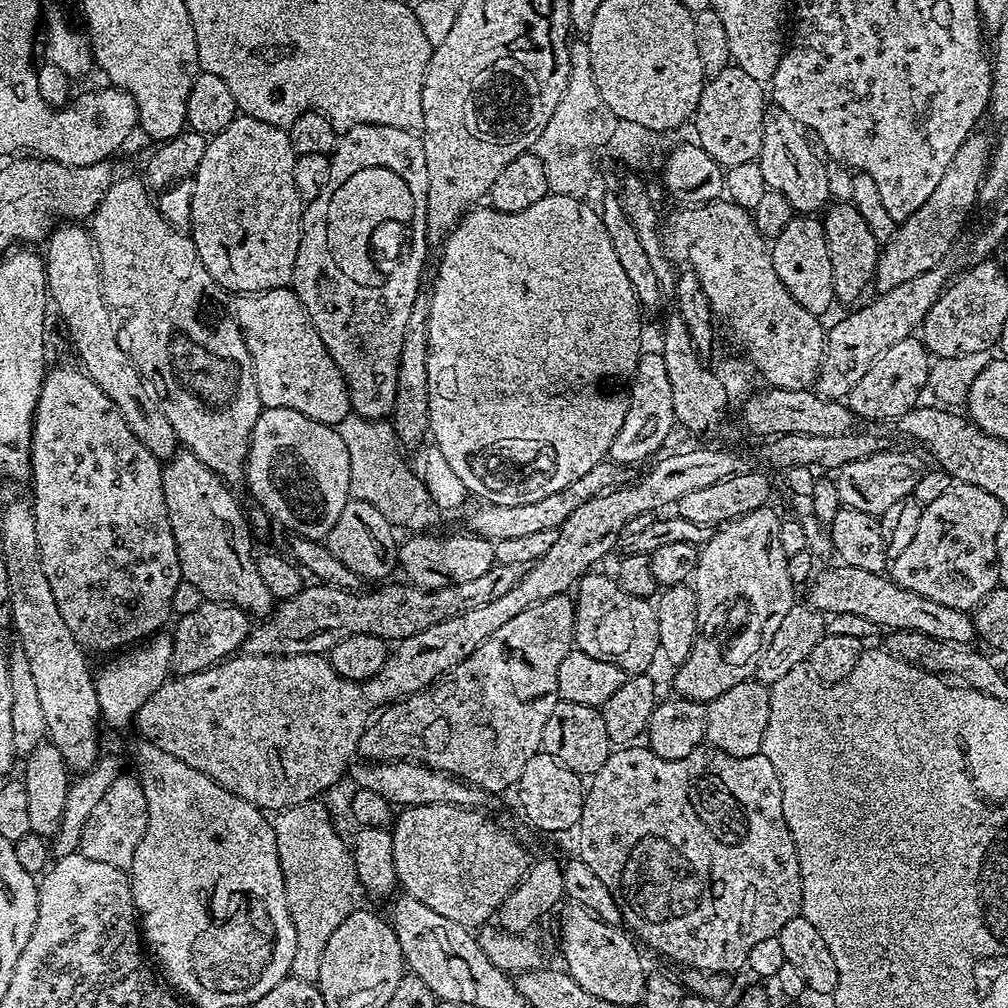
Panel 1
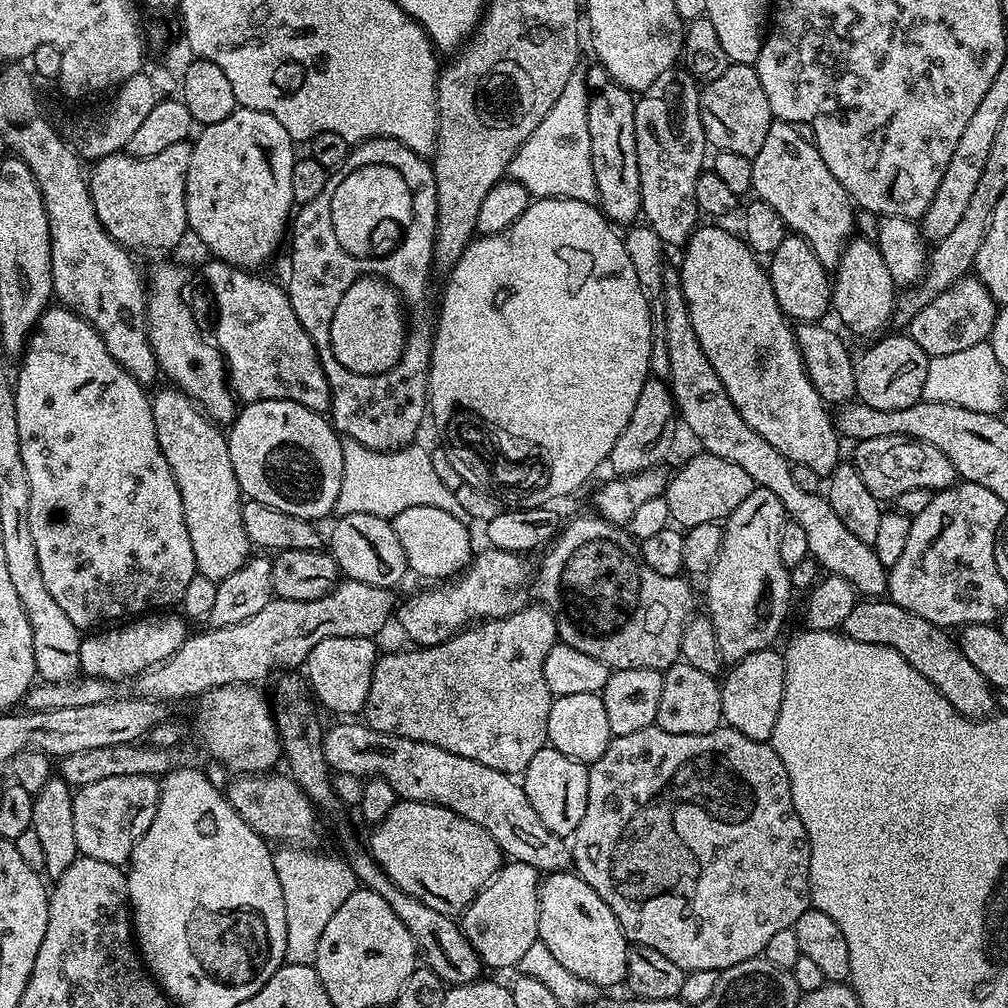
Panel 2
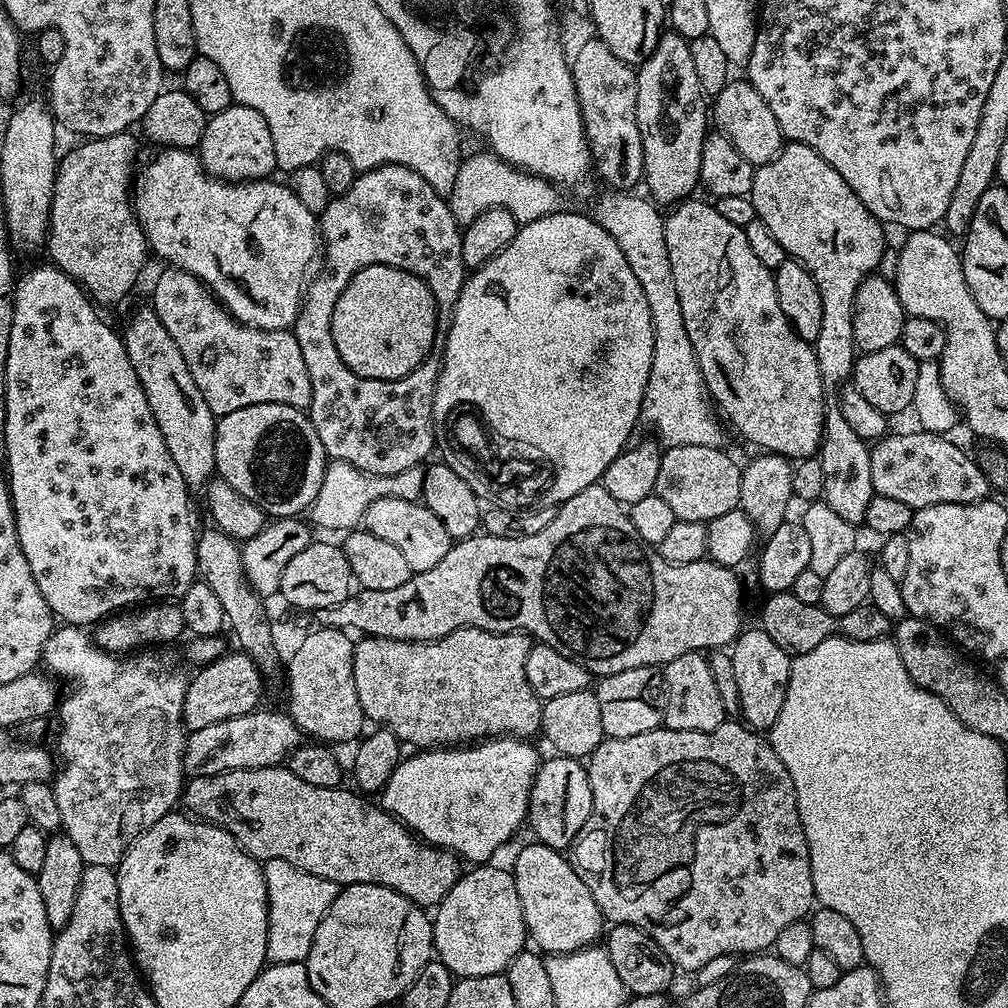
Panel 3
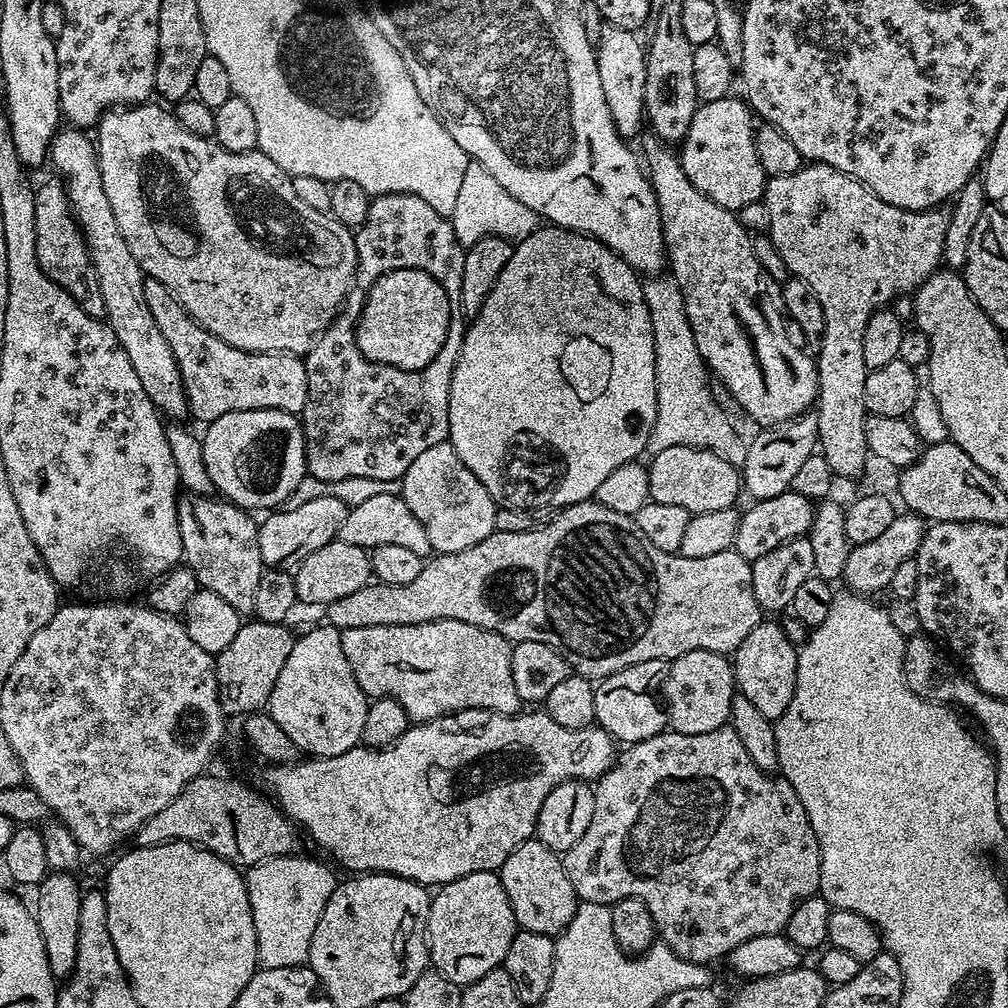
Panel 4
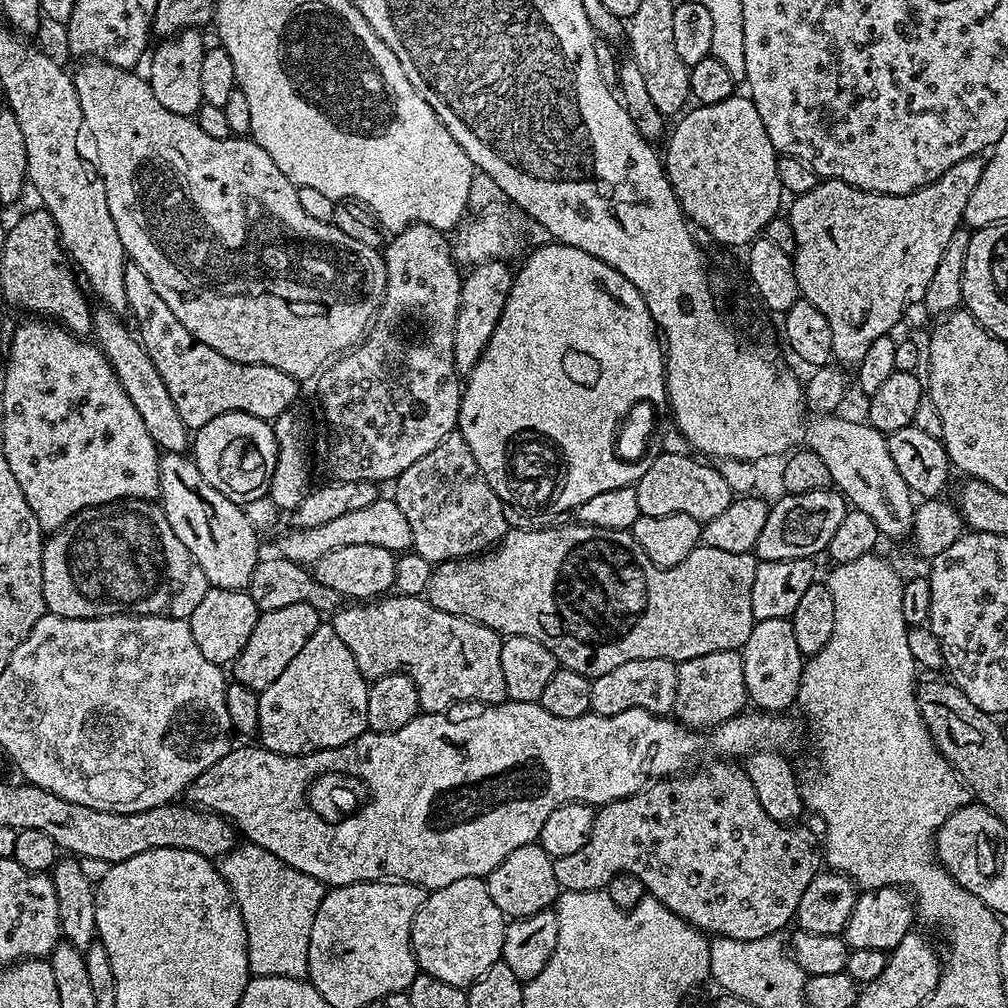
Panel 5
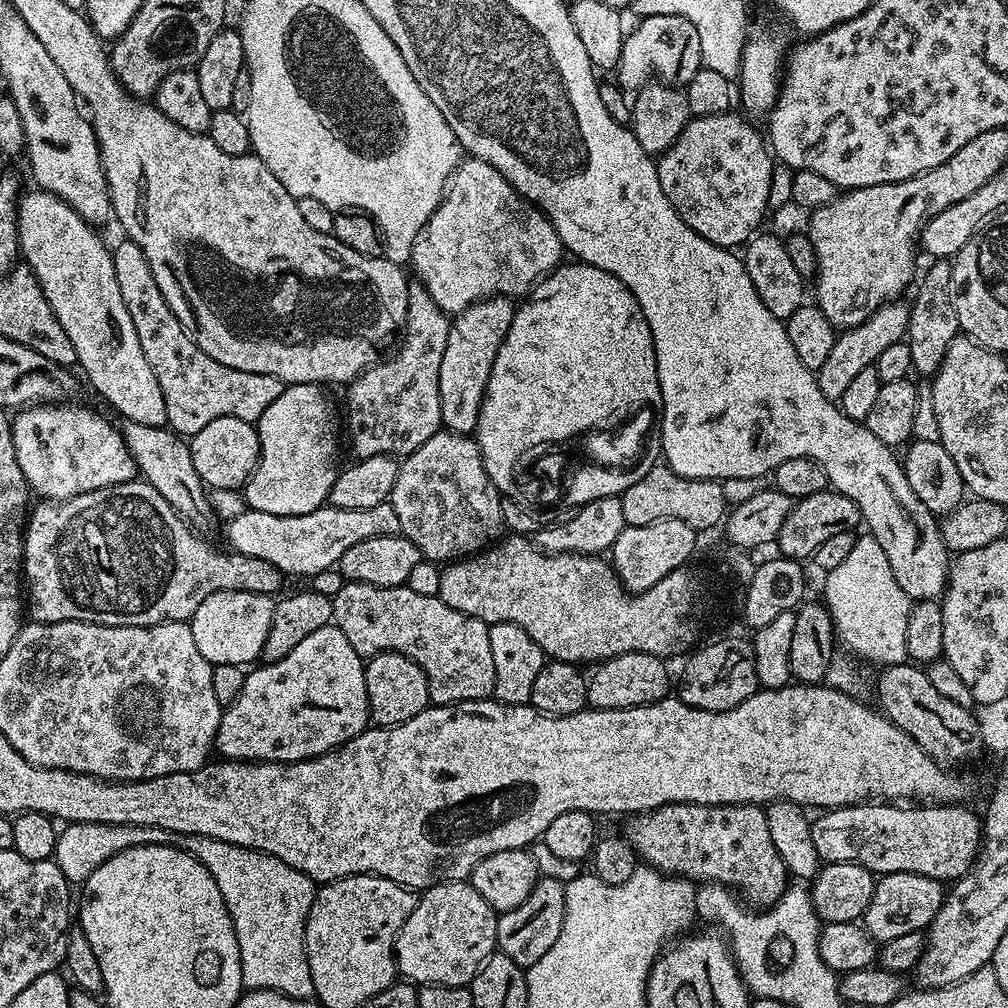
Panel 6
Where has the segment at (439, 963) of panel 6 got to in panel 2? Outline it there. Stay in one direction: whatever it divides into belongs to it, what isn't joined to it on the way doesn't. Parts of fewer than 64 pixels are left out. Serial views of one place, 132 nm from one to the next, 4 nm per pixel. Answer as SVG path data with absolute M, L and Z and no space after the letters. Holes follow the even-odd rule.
M513 860L505 863L492 881L469 902L462 913L462 927L464 937L480 955L481 965L515 969L522 954L534 946L540 934L538 910L541 883L541 873L534 866Z

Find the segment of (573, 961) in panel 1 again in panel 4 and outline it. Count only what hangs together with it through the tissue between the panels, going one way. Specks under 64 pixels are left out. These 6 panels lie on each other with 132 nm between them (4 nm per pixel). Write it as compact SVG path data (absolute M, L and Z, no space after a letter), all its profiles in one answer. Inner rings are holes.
M530 839L522 842L498 869L502 890L510 898L517 925L525 932L557 937L574 918L578 897L564 869L563 859L542 841Z

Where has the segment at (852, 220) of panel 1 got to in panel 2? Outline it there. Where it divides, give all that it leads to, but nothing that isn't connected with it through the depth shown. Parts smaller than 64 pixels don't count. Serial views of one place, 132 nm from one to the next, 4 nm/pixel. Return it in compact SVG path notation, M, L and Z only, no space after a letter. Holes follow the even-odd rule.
M853 238L844 246L844 252L834 269L831 281L831 311L852 332L860 336L868 336L871 332L879 333L887 320L891 321L898 299L898 285L890 278L890 269L882 258L880 247L875 239L859 240Z

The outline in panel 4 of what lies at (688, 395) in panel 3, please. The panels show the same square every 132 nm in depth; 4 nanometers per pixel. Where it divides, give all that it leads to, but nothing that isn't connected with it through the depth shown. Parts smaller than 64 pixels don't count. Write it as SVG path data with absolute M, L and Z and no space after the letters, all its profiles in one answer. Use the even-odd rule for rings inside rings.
M656 274L643 281L644 301L650 310L650 326L654 330L654 362L656 363L656 421L650 430L647 451L655 454L662 450L670 450L670 446L690 446L710 450L718 454L718 458L726 458L730 466L743 469L746 462L748 440L740 437L740 432L728 421L726 413L720 409L712 388L708 385L710 373L704 359L698 354L698 346L694 342L694 330L690 326L690 318L686 318L686 302L682 298L682 290L668 274Z

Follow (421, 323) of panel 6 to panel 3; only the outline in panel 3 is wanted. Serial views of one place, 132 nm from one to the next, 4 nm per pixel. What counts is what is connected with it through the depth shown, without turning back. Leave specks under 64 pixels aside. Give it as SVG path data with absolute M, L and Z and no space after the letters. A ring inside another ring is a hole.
M384 164L381 168L369 168L361 171L357 175L356 181L350 186L350 190L346 190L341 196L333 196L329 200L326 210L319 213L318 223L320 225L320 234L322 237L322 260L324 256L324 269L320 273L311 277L310 283L307 285L306 291L300 302L300 312L296 316L296 322L291 327L291 332L296 335L298 346L302 350L302 358L306 361L306 374L310 374L310 390L312 397L310 398L310 406L306 410L306 415L311 420L314 430L318 430L318 439L322 442L324 452L328 455L329 461L341 460L342 462L350 462L350 466L354 466L358 470L362 470L371 476L393 476L394 474L402 474L402 470L410 470L417 466L423 465L424 459L432 452L432 443L437 443L438 432L434 427L432 415L434 414L434 390L436 383L440 377L440 361L442 359L439 351L433 350L412 372L406 374L405 377L397 380L375 380L374 378L359 377L352 370L343 364L342 358L339 357L338 349L334 346L334 337L331 334L331 319L334 317L334 306L338 302L339 296L346 290L347 284L354 278L356 272L362 270L363 267L374 266L375 264L385 264L386 266L398 267L410 274L417 275L418 278L424 280L426 285L433 292L434 302L437 308L437 325L441 333L447 334L450 330L450 322L454 314L454 306L458 302L458 294L462 294L462 286L466 279L466 269L464 267L464 259L462 258L462 228L456 223L454 214L450 210L447 199L441 193L434 190L434 186L430 186L430 182L426 182L426 178L422 178L422 174L418 174L414 170L410 170L401 164Z

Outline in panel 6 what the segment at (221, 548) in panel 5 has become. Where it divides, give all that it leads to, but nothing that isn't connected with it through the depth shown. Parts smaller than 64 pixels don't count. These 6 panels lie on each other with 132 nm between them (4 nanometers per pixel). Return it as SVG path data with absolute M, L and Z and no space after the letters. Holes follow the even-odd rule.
M124 420L124 441L136 463L137 473L147 480L166 502L174 506L193 529L205 530L214 524L214 513L208 501L208 492L198 470L194 470L194 458L189 441L167 426L142 426L138 422Z

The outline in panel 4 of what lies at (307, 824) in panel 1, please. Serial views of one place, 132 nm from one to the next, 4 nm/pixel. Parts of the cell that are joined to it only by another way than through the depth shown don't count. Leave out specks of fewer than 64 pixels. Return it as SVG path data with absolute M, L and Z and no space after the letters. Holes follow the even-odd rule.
M275 856L251 865L246 872L254 934L258 942L257 961L265 968L298 968L308 963L310 938L314 926L334 894L338 877L323 864L308 856Z

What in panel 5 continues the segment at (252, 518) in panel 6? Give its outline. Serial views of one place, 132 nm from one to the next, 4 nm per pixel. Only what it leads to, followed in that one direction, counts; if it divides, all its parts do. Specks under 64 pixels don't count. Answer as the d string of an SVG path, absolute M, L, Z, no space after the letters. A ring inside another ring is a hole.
M392 498L375 500L363 510L350 510L350 514L342 514L330 522L322 522L320 526L293 527L291 531L281 538L279 555L305 566L315 565L316 560L322 558L322 554L338 550L338 546L382 546L397 554L412 548L410 522L406 522L406 514L398 510L395 499Z

